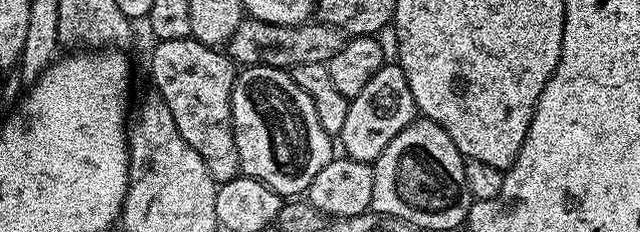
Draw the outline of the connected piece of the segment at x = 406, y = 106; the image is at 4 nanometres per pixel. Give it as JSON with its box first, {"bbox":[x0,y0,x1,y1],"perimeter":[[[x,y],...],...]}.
{"bbox":[338,64,418,164],"perimeter":[[[385,64],[370,76],[366,88],[358,92],[348,103],[346,121],[342,132],[338,135],[338,146],[340,146],[347,157],[374,164],[382,152],[386,152],[386,144],[402,132],[410,123],[415,122],[418,117],[416,101],[408,87],[406,72],[398,64]]]}

